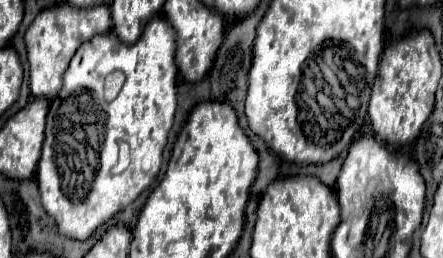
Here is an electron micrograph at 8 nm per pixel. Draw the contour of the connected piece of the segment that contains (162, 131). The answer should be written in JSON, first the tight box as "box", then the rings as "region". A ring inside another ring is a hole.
{"box":[36,16,178,240],"region":[[[154,16],[146,24],[136,44],[124,44],[122,40],[116,40],[116,34],[106,32],[84,42],[74,54],[64,74],[62,90],[50,100],[46,138],[36,170],[44,210],[54,218],[64,236],[86,240],[100,224],[110,220],[120,208],[126,208],[156,178],[178,102],[176,64],[172,64],[172,56],[176,56],[176,44],[172,44],[172,28],[168,28],[168,20],[162,16]],[[114,70],[122,70],[126,74],[126,82],[120,94],[112,102],[106,102],[104,78]],[[118,142],[126,142],[130,146],[130,164],[124,172],[114,174]]]}

